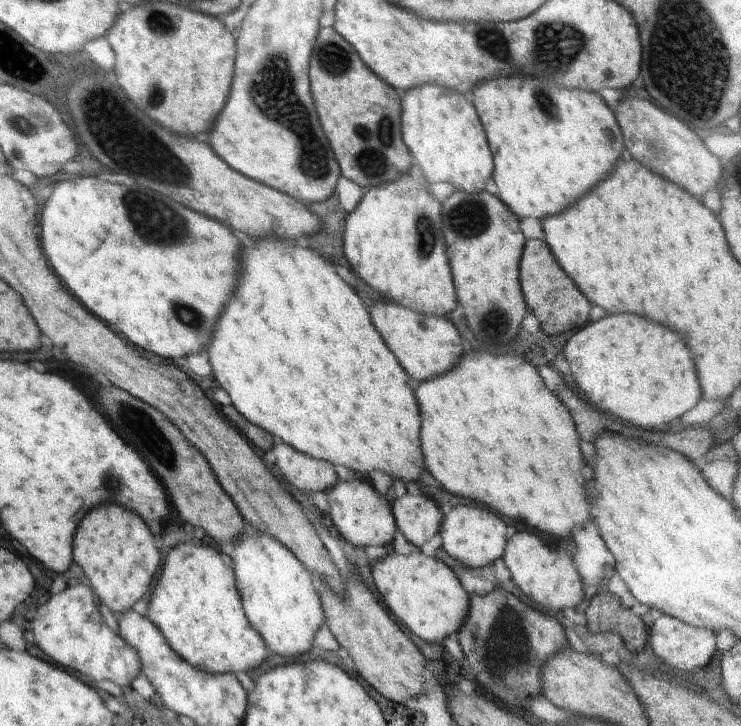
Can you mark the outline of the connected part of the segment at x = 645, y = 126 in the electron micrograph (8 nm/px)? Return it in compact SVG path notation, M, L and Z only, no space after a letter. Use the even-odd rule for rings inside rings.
M626 98L618 102L613 113L622 130L628 152L648 168L654 168L654 172L682 184L698 198L720 178L720 158L712 156L710 150L706 154L707 148L702 144L702 140L694 132L690 132L690 128L682 120L674 118L672 114L666 114L656 104L646 102L642 98Z

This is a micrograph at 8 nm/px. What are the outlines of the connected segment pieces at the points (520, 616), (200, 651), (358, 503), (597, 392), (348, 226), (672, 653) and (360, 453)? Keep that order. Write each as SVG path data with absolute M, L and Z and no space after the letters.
M500 585L484 596L472 594L469 596L469 600L468 614L466 614L464 622L460 624L457 635L471 670L478 676L478 682L476 682L478 687L488 696L490 694L500 696L500 698L492 698L494 702L504 700L506 704L516 704L520 696L526 696L526 698L542 696L542 666L544 666L544 662L548 658L552 658L554 654L558 654L562 648L571 647L563 626L548 614L540 614L529 608L519 596L504 590Z
M180 544L176 546L174 550L170 550L168 554L168 560L166 560L166 566L164 566L164 572L160 574L160 580L158 580L158 585L154 588L154 592L151 595L150 606L148 606L148 620L152 622L156 628L162 633L162 636L166 639L166 642L172 647L172 650L182 658L186 660L192 668L197 668L199 670L204 670L204 672L210 672L210 674L223 675L228 672L236 672L236 670L250 670L250 668L256 668L264 662L264 658L272 652L267 648L266 643L262 640L262 636L252 628L250 622L248 622L248 617L246 616L245 610L243 609L242 599L240 598L240 593L238 592L236 586L236 578L234 574L233 567L228 566L222 560L222 556L214 550L214 548L209 546L201 546L196 544Z
M338 480L336 486L326 493L330 502L329 525L335 525L338 532L344 536L348 548L368 548L370 546L384 547L392 544L397 524L393 517L392 508L385 496L379 493L366 482L343 482Z
M610 314L598 322L590 322L588 326L577 329L567 341L564 352L578 388L598 408L608 410L618 418L642 428L654 428L658 424L668 424L674 418L681 418L684 412L692 410L702 397L694 358L682 336L662 324L656 324L636 314Z
M404 174L394 182L364 189L364 194L354 212L350 212L342 223L340 252L348 260L348 266L366 280L376 292L391 298L392 302L415 310L420 314L443 317L456 308L457 292L452 282L450 262L442 236L442 202L430 194L426 180L416 180L411 174Z
M660 616L650 629L649 639L655 654L670 666L682 670L682 672L696 672L698 668L706 666L710 658L716 654L717 634L711 629L690 626L678 618L672 616Z
M264 236L264 238L258 238L258 240L256 240L256 246L242 246L242 254L240 254L240 266L242 266L242 268L240 268L240 276L238 276L236 290L232 292L232 296L230 296L230 300L228 300L226 308L222 310L220 318L216 320L216 324L214 324L214 336L212 336L210 346L208 346L208 360L210 360L210 364L212 364L213 378L218 381L217 385L228 392L228 396L230 396L234 408L236 408L242 416L246 416L246 418L248 418L248 422L252 422L252 424L255 424L256 426L262 426L266 432L270 432L275 441L290 444L294 450L298 450L298 452L307 454L312 458L325 461L330 460L332 464L342 464L342 466L346 466L346 468L350 468L350 470L356 470L358 474L368 474L368 472L372 472L372 470L382 470L382 472L386 472L386 474L400 476L400 478L404 478L404 480L408 480L408 482L416 482L416 480L420 478L420 474L424 472L424 460L422 460L422 452L420 452L420 438L418 438L418 432L420 432L418 404L416 404L416 398L414 398L414 394L412 394L412 390L410 390L410 386L408 386L408 376L406 376L406 372L402 370L402 366L400 366L400 362L396 360L394 353L386 346L386 343L384 342L382 336L380 336L378 330L374 328L374 325L370 320L370 314L366 310L358 292L355 291L348 282L344 282L344 280L340 278L340 274L336 272L334 264L332 264L332 262L328 262L330 258L332 258L332 256L330 256L329 253L318 251L315 247L300 248L300 246L296 246L296 244L288 244L286 240L278 240L278 238L274 238L274 236Z

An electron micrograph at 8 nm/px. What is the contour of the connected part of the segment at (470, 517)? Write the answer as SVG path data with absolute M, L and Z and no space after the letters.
M458 505L443 517L440 530L444 550L466 568L483 568L494 563L498 558L503 558L507 539L510 535L508 524L501 516L482 506L478 508Z

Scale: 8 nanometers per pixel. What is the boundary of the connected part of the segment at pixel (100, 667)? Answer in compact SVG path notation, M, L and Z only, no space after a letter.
M69 584L66 590L50 596L46 602L36 606L36 624L32 620L34 640L38 648L56 664L64 664L64 668L70 668L74 672L80 670L82 676L88 676L94 682L110 680L127 690L140 672L140 658L136 650L122 640L119 633L108 628L98 615L92 596L94 592L90 592L90 588L82 584Z

